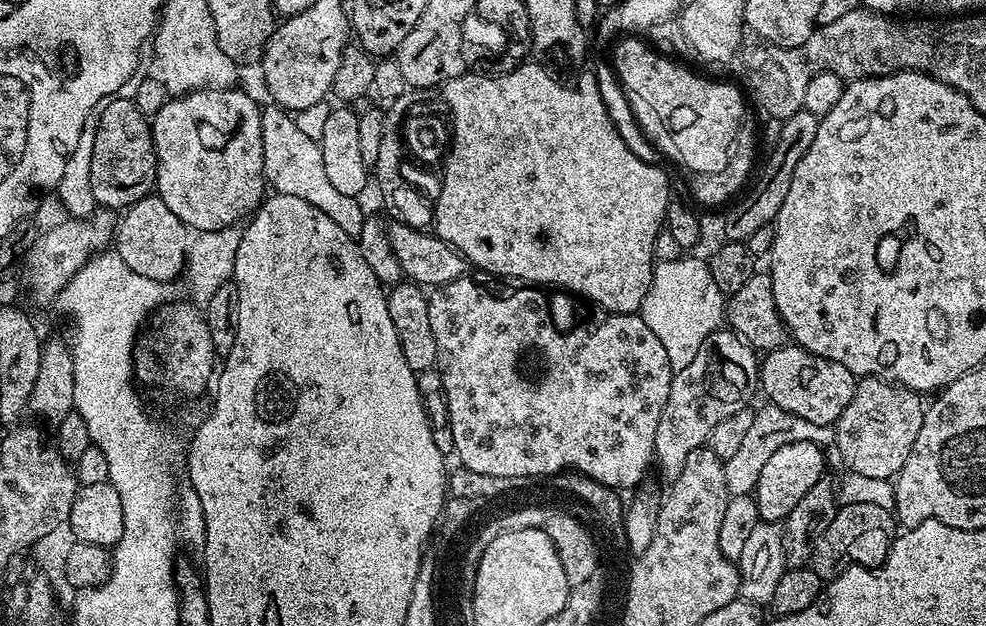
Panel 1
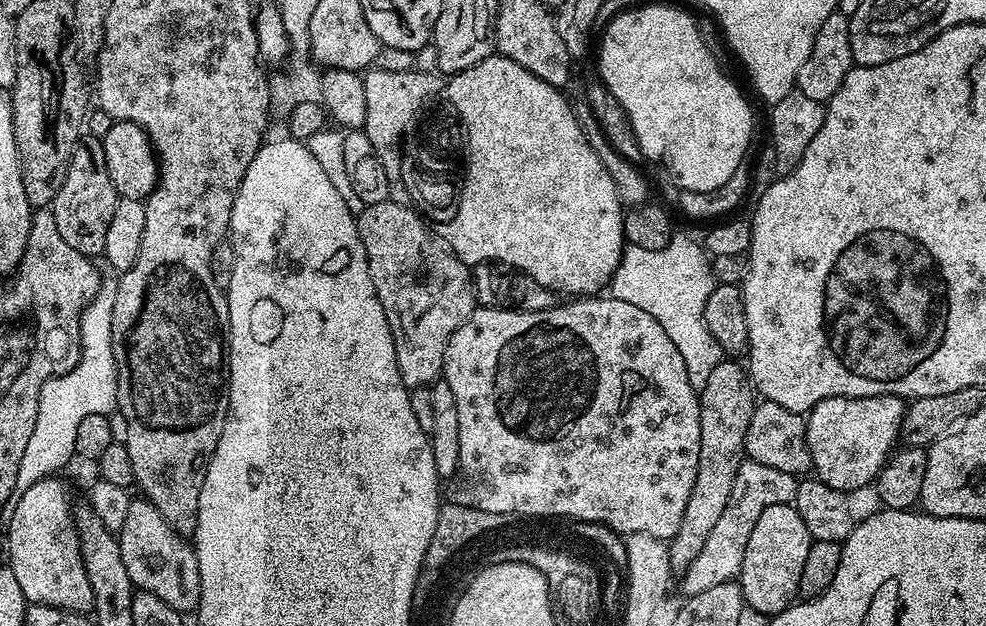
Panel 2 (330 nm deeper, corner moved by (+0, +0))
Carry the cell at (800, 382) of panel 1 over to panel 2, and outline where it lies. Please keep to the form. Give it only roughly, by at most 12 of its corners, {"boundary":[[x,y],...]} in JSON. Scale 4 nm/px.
{"boundary":[[835,396],[806,416],[815,479],[869,487],[897,447],[898,396]]}

